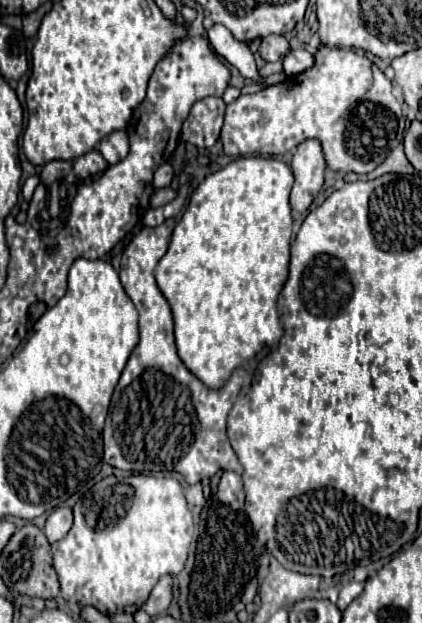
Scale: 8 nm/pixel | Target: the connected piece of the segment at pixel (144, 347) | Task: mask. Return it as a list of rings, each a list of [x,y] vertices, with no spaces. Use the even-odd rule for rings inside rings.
[[[173,218],[165,220],[161,226],[143,228],[127,244],[121,258],[119,278],[139,312],[139,344],[113,392],[103,430],[103,444],[105,462],[113,468],[147,474],[179,472],[187,484],[197,484],[217,472],[243,472],[243,466],[229,444],[225,422],[239,390],[251,384],[251,376],[243,368],[237,368],[225,386],[213,390],[193,376],[181,362],[175,348],[171,308],[153,278],[157,262],[167,252],[173,228]]]

